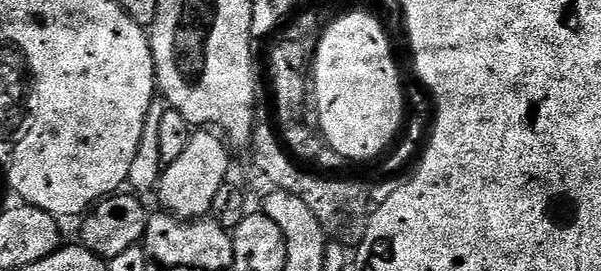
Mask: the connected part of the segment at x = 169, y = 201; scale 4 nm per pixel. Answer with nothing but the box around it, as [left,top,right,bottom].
[159,131,230,220]

